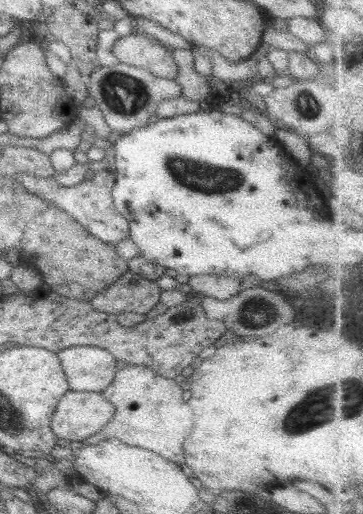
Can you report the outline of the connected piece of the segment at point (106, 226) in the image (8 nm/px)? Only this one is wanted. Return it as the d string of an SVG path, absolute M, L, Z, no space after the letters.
M99 168L92 178L84 179L74 186L57 185L54 177L40 178L28 173L18 173L16 181L30 194L42 200L56 204L56 206L69 214L79 225L82 225L92 236L101 242L116 245L120 240L129 237L129 228L126 219L115 209L111 197L115 176L111 168Z

